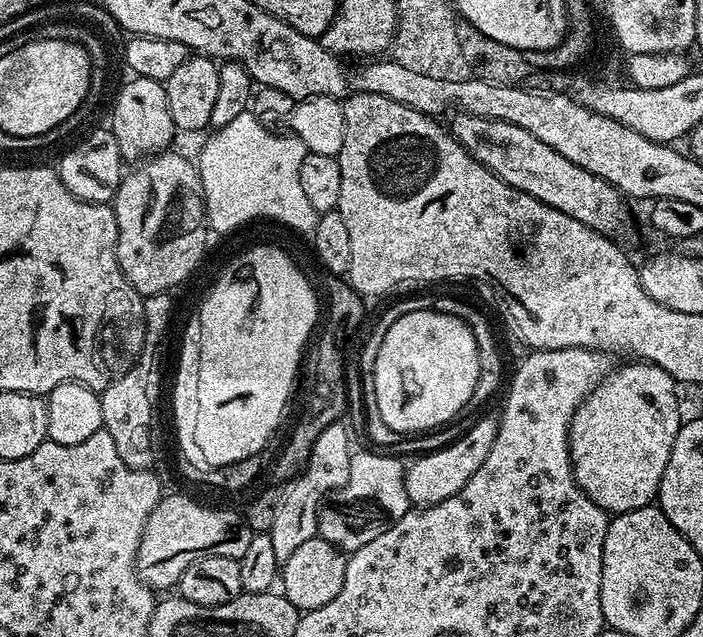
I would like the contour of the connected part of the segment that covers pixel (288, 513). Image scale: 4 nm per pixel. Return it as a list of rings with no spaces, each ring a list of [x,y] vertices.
[[[336,421],[318,435],[304,471],[299,476],[291,477],[288,485],[279,489],[278,506],[274,506],[274,526],[267,533],[281,566],[290,554],[294,554],[294,550],[298,550],[298,546],[302,546],[302,542],[310,542],[310,538],[318,535],[318,518],[326,497],[348,481],[352,446],[343,424]]]

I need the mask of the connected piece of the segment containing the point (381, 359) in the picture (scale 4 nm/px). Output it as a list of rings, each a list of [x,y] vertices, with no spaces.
[[[414,310],[410,314],[402,314],[402,318],[390,326],[380,344],[373,368],[374,394],[378,411],[387,426],[403,434],[428,434],[451,424],[458,410],[462,410],[474,394],[474,386],[480,377],[478,346],[470,326],[457,316],[432,310]]]

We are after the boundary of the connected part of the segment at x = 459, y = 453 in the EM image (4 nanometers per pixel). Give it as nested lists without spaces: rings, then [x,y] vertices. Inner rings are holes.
[[[484,414],[473,428],[466,430],[466,434],[462,434],[462,438],[458,438],[450,446],[417,455],[413,459],[416,461],[407,465],[404,474],[409,505],[428,508],[458,494],[458,490],[462,490],[462,486],[466,486],[466,482],[474,478],[474,470],[478,470],[478,466],[486,462],[486,454],[490,454],[490,446],[494,446],[494,438],[499,429],[497,417]]]

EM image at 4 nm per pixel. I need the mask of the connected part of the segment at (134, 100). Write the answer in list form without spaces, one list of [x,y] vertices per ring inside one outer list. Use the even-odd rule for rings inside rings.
[[[138,75],[131,77],[132,81],[116,96],[116,105],[112,108],[112,124],[110,130],[120,147],[120,155],[125,161],[136,162],[147,158],[157,152],[165,151],[172,140],[172,135],[177,135],[178,129],[174,126],[174,118],[170,118],[170,102],[166,102],[166,90],[161,81],[154,78],[142,78]]]

